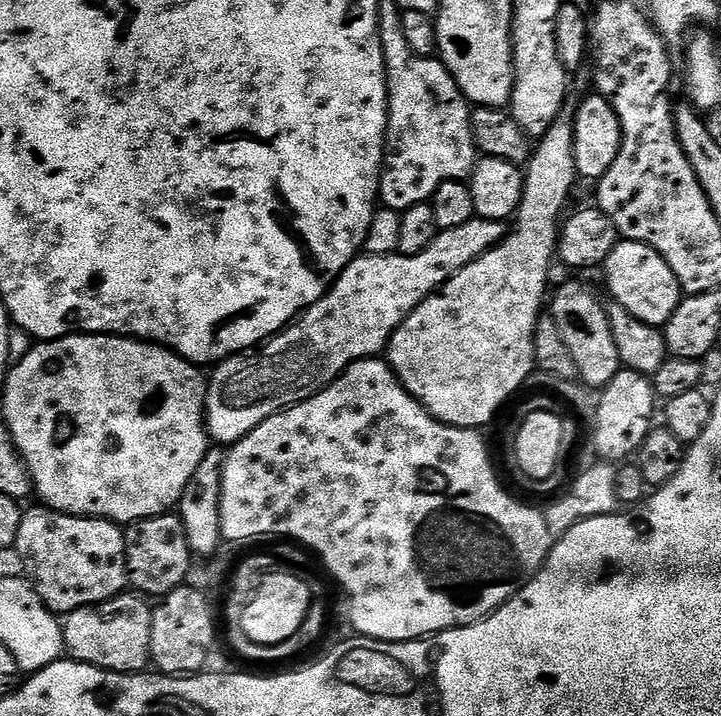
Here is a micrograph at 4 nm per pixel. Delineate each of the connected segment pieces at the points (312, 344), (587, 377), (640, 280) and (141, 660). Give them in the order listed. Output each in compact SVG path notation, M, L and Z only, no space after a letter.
M473 218L462 226L440 231L434 242L422 250L422 254L357 256L317 304L311 304L299 319L289 324L283 332L277 332L259 351L255 354L230 356L215 365L216 373L207 381L204 398L204 418L209 437L220 446L237 444L266 418L283 412L285 408L293 408L295 404L309 400L321 392L354 362L379 357L387 349L398 326L425 298L441 288L454 273L461 272L470 262L495 248L509 231L509 225L503 220Z
M564 284L557 290L553 300L551 297L550 314L562 334L562 342L566 342L574 358L577 377L589 388L603 390L622 367L618 346L614 346L614 334L610 330L605 301L600 301L590 289L580 284Z
M621 239L614 250L604 259L602 273L608 288L612 291L611 299L617 304L626 306L634 318L653 326L662 326L674 314L680 305L682 289L674 270L666 266L662 254L642 242Z
M121 594L101 604L87 604L63 617L64 651L71 659L108 672L140 674L147 669L144 667L149 667L153 605L143 595L128 595Z

